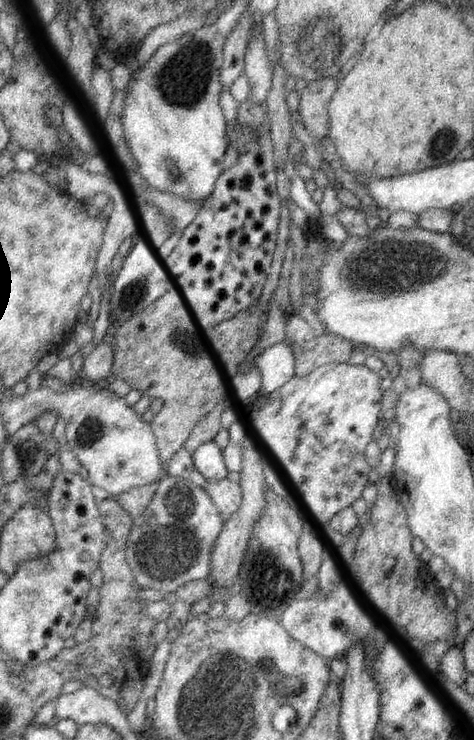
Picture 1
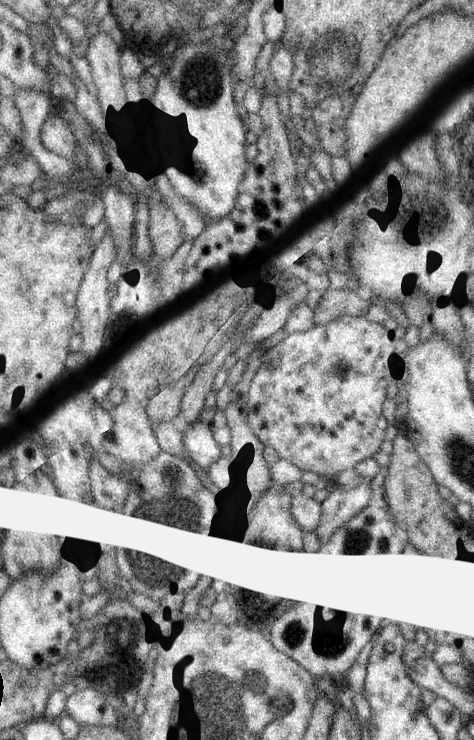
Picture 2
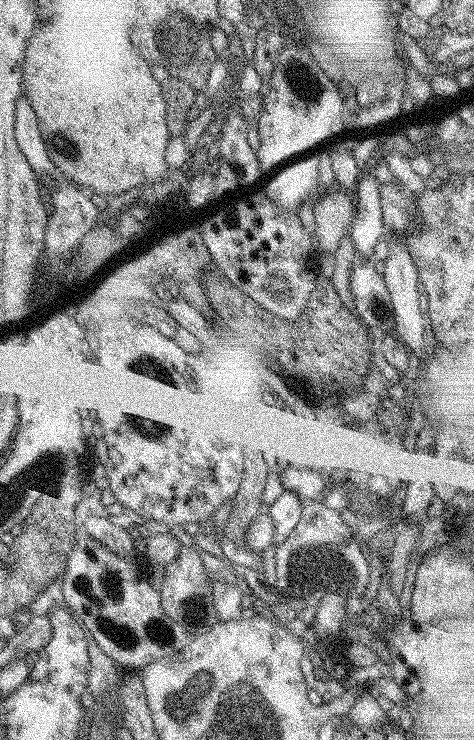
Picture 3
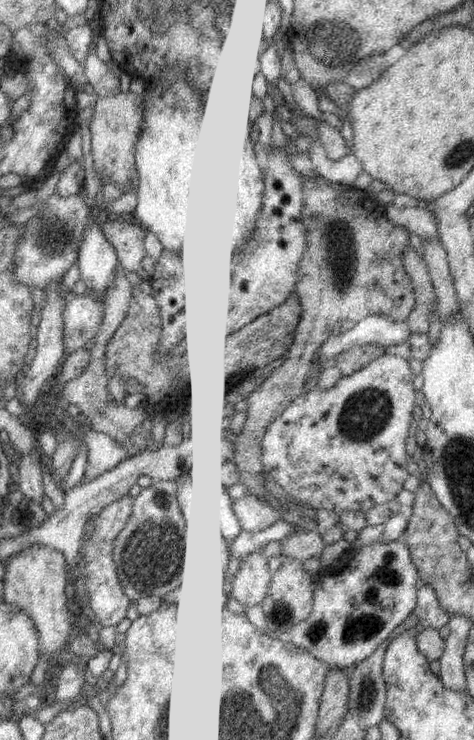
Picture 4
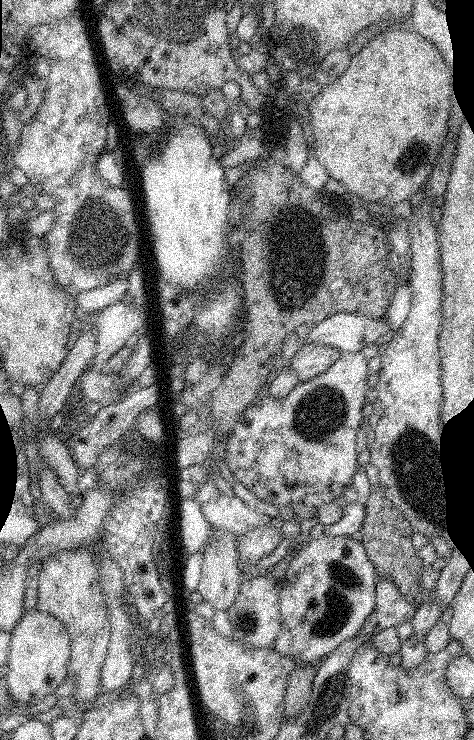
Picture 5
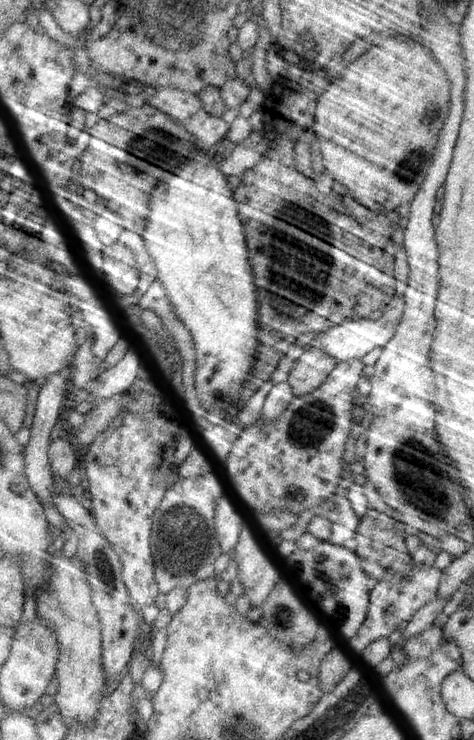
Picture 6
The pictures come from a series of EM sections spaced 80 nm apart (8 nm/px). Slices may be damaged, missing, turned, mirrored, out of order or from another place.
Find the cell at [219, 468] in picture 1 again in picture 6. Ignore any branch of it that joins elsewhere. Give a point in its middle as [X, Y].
[227, 523]

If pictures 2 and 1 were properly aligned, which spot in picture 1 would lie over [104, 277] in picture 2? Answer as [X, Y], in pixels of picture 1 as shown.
[112, 258]

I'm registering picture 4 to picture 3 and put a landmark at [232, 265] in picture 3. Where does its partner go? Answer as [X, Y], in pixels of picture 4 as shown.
[279, 292]

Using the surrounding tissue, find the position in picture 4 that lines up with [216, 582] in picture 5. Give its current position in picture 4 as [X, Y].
[253, 581]

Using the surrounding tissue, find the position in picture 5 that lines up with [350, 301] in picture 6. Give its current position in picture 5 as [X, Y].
[349, 296]

